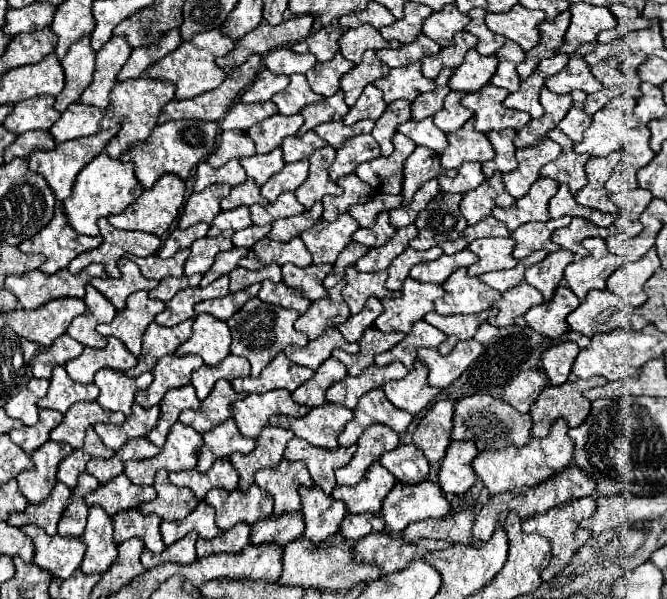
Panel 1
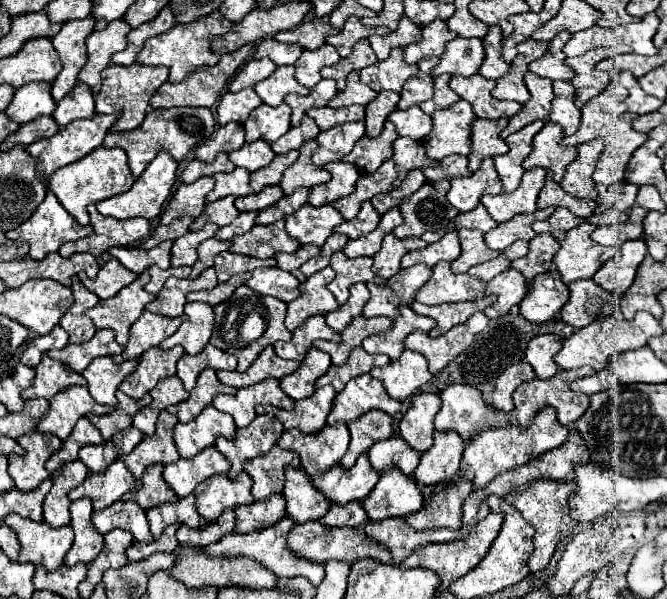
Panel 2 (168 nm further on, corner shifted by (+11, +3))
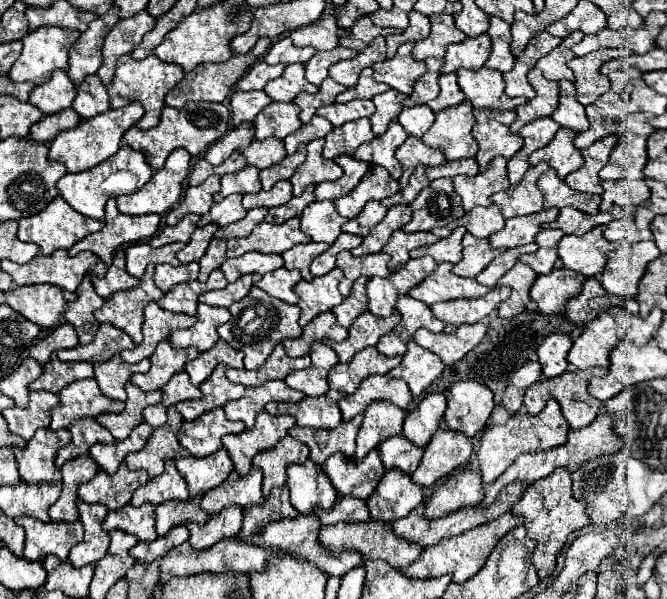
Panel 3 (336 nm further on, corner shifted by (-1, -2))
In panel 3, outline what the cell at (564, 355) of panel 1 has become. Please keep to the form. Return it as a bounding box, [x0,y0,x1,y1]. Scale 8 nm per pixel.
[538,333,572,379]

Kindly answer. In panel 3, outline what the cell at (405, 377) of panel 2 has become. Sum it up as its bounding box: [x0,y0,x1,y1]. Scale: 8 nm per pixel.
[388,341,444,397]

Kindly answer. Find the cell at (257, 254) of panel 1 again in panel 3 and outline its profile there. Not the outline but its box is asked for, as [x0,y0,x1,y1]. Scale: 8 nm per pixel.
[228,217,312,257]

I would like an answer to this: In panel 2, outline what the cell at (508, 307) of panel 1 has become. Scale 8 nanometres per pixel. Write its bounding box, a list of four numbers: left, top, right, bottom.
[484,268,528,318]

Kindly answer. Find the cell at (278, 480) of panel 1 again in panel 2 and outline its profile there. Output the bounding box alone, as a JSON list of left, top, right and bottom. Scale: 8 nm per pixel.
[244,444,300,500]

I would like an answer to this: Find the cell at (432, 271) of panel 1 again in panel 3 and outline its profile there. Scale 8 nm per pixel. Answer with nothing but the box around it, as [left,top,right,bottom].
[410,227,466,263]

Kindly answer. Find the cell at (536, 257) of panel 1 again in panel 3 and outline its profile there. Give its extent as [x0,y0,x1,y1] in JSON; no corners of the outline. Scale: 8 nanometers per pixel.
[476,243,538,289]

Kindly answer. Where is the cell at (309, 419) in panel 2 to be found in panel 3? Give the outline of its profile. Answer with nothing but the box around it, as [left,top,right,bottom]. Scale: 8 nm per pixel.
[268,391,342,429]

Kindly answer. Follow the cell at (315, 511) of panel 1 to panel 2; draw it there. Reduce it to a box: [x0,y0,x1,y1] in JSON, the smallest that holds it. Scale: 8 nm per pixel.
[282,468,330,524]

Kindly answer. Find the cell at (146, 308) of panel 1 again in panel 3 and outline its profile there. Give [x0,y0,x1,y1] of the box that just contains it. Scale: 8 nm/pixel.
[94,265,164,345]

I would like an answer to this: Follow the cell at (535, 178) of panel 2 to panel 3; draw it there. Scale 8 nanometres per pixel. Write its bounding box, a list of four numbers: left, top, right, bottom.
[490,163,550,219]

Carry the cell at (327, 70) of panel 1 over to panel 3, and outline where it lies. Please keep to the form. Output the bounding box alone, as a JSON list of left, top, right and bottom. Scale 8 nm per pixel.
[306,47,358,85]

